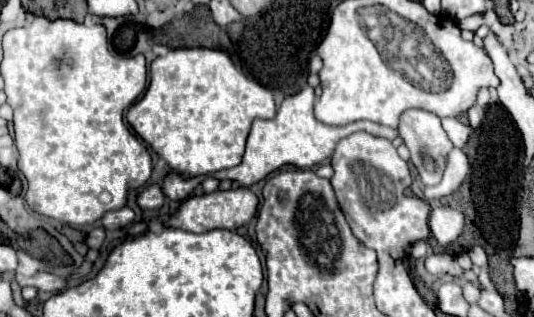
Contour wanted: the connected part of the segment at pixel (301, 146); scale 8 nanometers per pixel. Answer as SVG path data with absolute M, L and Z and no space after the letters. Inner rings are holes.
M305 86L299 94L285 98L273 120L255 120L253 122L253 128L251 128L249 138L247 138L243 162L231 170L221 170L211 174L211 176L219 181L231 180L231 182L239 182L241 186L251 186L251 184L263 180L265 176L269 176L271 172L275 172L277 168L287 166L287 164L297 166L297 168L313 168L317 164L327 162L331 158L337 142L341 138L353 134L353 132L365 130L373 136L381 136L387 140L395 140L399 136L395 128L381 126L375 122L355 122L349 126L323 124L315 118L313 104L315 104L315 88L311 88L311 86Z

